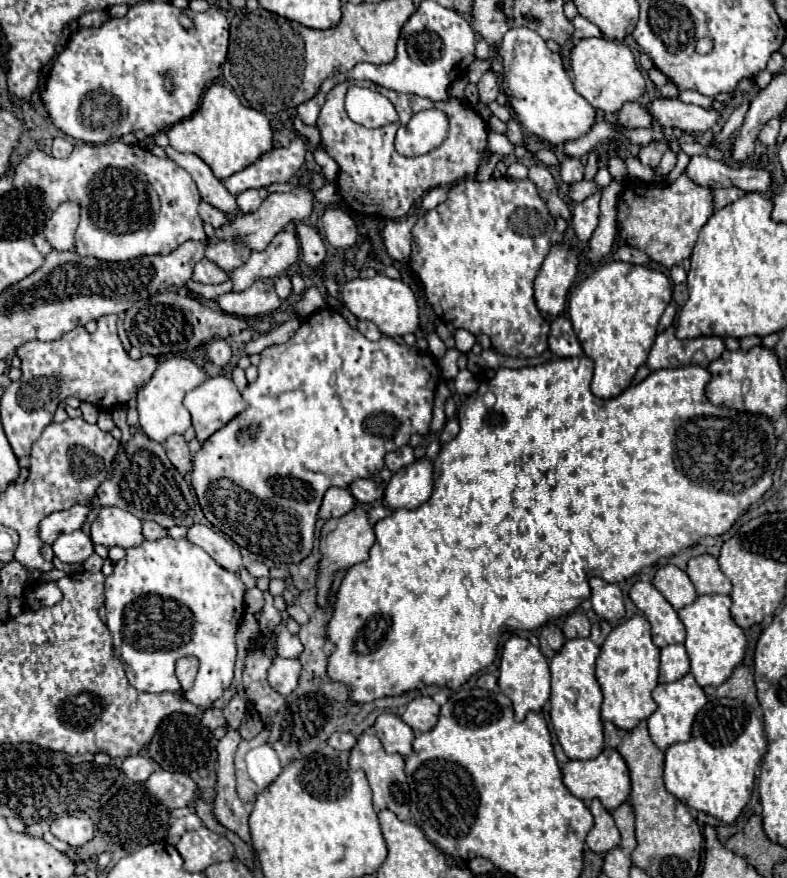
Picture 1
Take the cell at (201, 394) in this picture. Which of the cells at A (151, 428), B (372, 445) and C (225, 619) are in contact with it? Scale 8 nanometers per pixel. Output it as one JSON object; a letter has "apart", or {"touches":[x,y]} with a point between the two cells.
{"A":{"touches":[184,397]},"B":{"touches":[230,419]},"C":"apart"}

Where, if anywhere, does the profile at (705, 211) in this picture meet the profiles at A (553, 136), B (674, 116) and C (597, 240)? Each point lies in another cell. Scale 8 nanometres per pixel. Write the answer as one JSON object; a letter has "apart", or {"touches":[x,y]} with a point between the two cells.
{"A":"apart","B":"apart","C":{"touches":[616,213]}}

